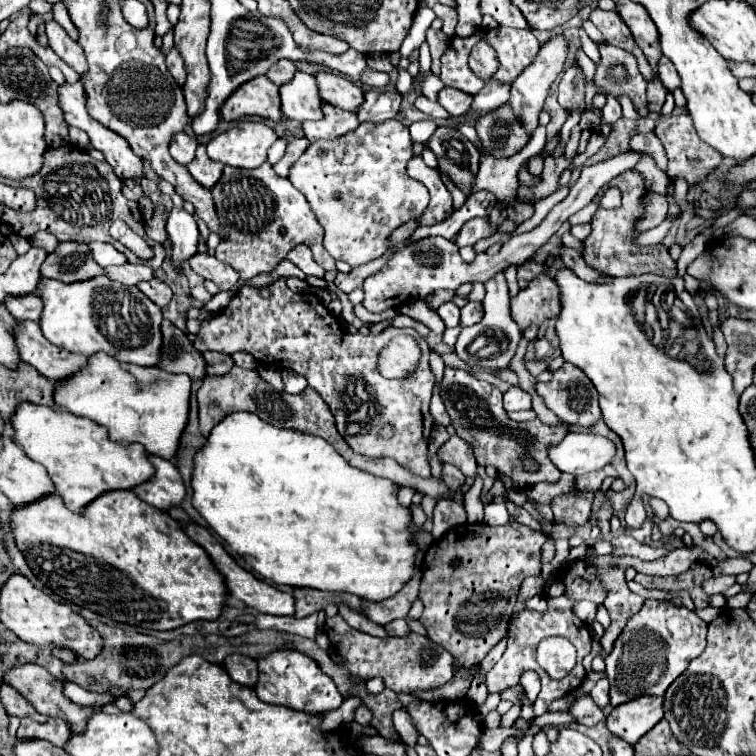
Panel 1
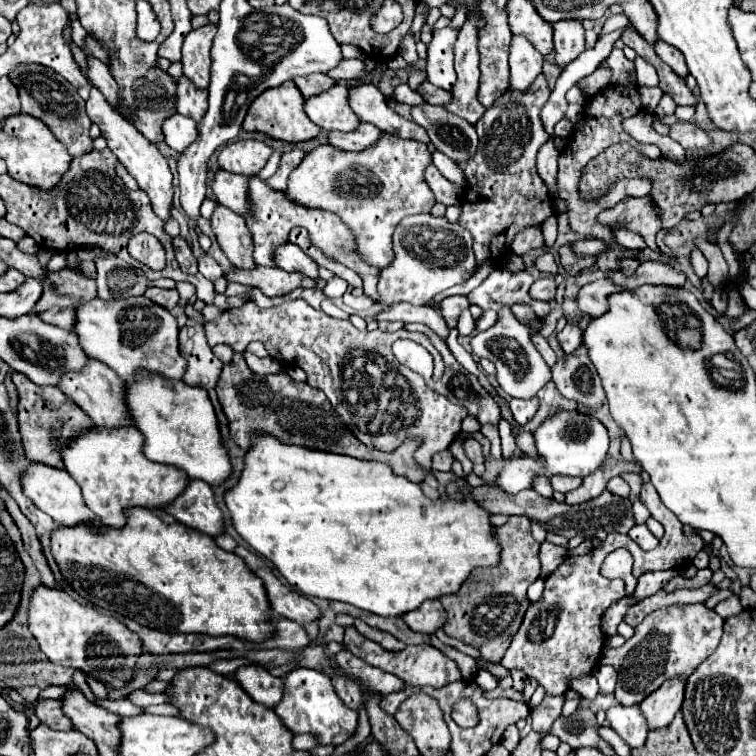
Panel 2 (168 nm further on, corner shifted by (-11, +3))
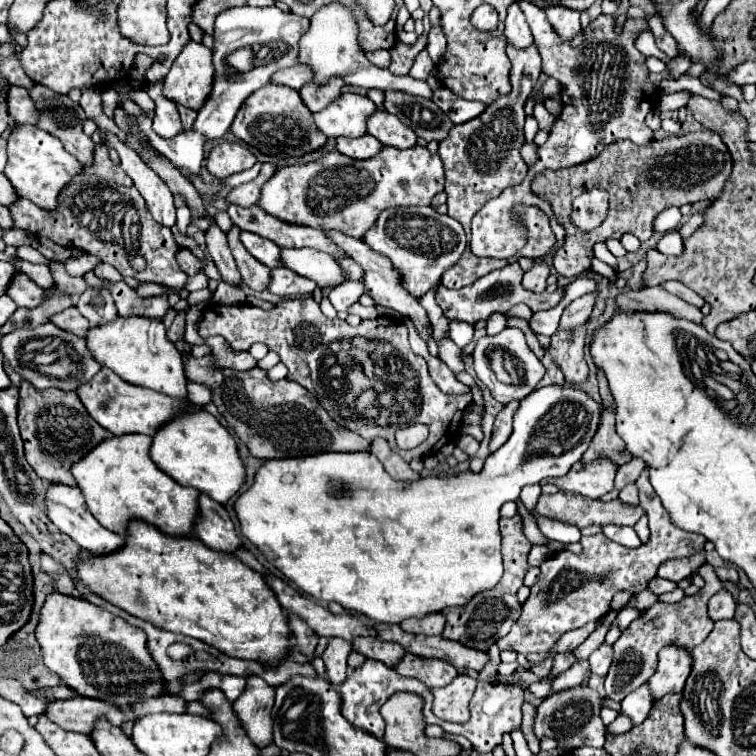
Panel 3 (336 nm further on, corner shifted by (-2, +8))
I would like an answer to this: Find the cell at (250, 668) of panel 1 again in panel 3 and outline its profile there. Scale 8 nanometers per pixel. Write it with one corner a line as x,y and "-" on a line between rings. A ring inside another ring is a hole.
250,678
244,694
232,706
240,726
258,748
272,744
272,704
274,688
266,686
262,678

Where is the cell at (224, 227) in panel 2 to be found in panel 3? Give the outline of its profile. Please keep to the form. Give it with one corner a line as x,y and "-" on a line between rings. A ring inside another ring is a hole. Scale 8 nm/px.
234,226
230,232
228,232
228,244
230,244
230,250
234,254
234,260
238,264
238,270
244,278
244,284
248,288
252,288
254,292
264,292
268,290
268,284
270,284
270,268
268,266
262,266
262,262
258,262
240,242
238,242
238,234
240,230

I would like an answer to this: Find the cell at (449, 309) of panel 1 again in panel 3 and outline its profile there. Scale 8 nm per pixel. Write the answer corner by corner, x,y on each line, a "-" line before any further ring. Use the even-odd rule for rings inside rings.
450,322
450,338
456,342
456,346
460,346
460,350
464,350
474,338
474,328
466,326
464,322

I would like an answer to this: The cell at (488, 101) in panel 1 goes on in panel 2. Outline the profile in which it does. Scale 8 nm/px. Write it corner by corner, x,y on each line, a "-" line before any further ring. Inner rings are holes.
513,35
511,39
511,51
509,51
509,87
507,91
527,91
531,83
541,73
543,55
527,43
527,39

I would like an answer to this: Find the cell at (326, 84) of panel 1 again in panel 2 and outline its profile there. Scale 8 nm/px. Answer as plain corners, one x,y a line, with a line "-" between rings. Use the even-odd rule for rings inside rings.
373,83
349,87
349,107
353,109
353,113
361,121
367,121
367,123
379,127
381,131
395,133
395,135
401,135
405,139
415,139
415,141
421,141
425,145
431,141
427,131
423,131
421,125
397,115
385,103
385,97
379,91
379,87
375,87

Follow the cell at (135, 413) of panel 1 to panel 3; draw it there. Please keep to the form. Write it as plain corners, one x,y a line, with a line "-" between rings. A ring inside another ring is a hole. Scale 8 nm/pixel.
194,404
190,406
190,412
170,420
154,434
150,456
156,466
178,484
196,488
198,492
208,494
212,500
226,504
246,482
246,468
238,454
236,440
212,414
206,412
206,408

